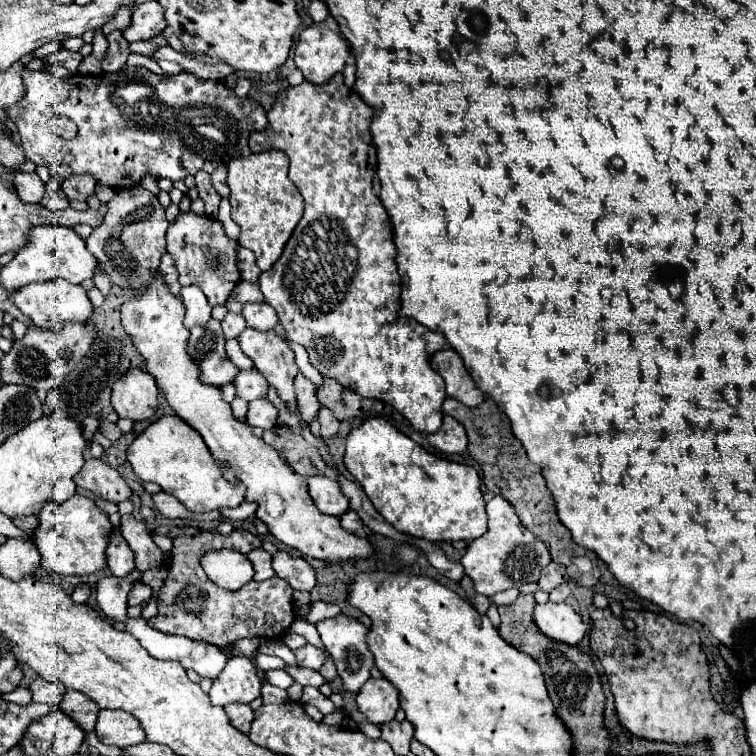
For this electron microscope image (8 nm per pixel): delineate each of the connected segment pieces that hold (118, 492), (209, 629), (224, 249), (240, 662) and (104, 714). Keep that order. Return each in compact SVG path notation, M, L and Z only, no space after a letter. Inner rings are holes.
M91 458L87 464L83 464L73 480L79 488L89 490L91 494L115 504L131 498L131 488L127 486L127 482L119 476L115 468L111 468L103 460Z
M233 530L229 536L221 536L219 532L199 532L195 536L177 536L173 540L173 558L169 562L169 576L165 580L165 584L161 586L161 590L157 592L157 616L149 620L149 626L159 630L159 632L167 632L167 634L177 634L177 636L185 636L191 640L203 640L209 642L213 646L225 648L227 644L239 640L239 638L265 638L265 640L283 640L285 632L289 630L289 626L295 620L295 610L293 610L293 588L279 580L277 576L263 580L263 582L249 582L247 586L239 588L239 590L223 590L219 586L215 586L203 572L199 558L209 552L209 550L217 550L217 548L229 548L229 550L239 550L243 554L249 554L251 550L259 548L261 540L257 536L253 536L247 530Z
M193 212L179 214L167 230L167 252L175 260L181 286L199 286L211 306L227 304L231 292L241 280L241 272L237 268L237 242L227 238L225 228L217 218L197 216ZM215 262L219 262L221 268L213 268Z
M229 658L227 666L213 680L209 690L211 704L227 706L231 702L249 704L261 694L261 680L247 658Z
M101 710L95 732L103 744L111 744L119 748L145 742L145 734L139 722L131 714L121 710Z

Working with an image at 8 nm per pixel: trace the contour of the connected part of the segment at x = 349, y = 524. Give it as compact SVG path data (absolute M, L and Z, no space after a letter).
M349 510L347 514L341 516L341 526L343 526L347 532L355 532L355 530L359 530L359 528L363 526L363 522L361 522L361 518L357 516L357 512Z

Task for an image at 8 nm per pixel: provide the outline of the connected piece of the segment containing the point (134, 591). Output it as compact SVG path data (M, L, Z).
M137 582L137 584L133 584L133 588L129 592L129 604L143 604L151 598L151 594L153 594L151 586L147 586L143 582Z

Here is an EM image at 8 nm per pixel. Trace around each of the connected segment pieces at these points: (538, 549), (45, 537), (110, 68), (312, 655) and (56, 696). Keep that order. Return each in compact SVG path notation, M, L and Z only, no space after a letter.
M493 496L487 502L487 520L487 534L473 540L461 558L465 574L473 580L475 590L491 598L501 590L537 582L541 570L551 562L547 546L521 526L513 506L501 496Z
M75 494L65 504L47 504L37 514L39 526L33 532L33 542L41 552L41 564L57 574L93 574L107 568L105 548L109 544L109 534L113 530L109 516L95 506L91 498Z
M119 30L111 32L107 36L107 40L109 40L109 48L107 48L107 54L103 58L103 72L117 72L127 62L127 56L131 54L129 44L119 34Z
M305 644L303 648L295 650L295 656L297 656L299 666L311 668L311 670L319 670L327 660L327 652L323 652L317 646L311 646L311 644Z
M37 678L31 682L29 688L33 692L33 702L43 702L53 708L59 708L59 702L63 702L65 688L55 682L47 682L45 678Z

